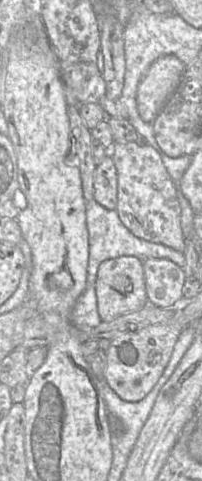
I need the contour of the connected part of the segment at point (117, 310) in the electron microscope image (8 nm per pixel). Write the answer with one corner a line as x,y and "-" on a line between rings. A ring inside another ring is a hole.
121,256
103,261
97,271
96,296
98,313
102,321
111,321
126,313
147,306
143,261
135,256

